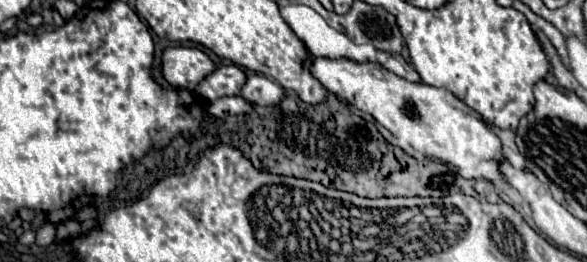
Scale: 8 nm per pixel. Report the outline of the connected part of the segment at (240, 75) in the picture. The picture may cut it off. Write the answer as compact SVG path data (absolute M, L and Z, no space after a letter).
M238 65L218 67L206 81L196 87L196 93L208 101L220 99L224 95L240 95L242 85L246 83L246 73Z

